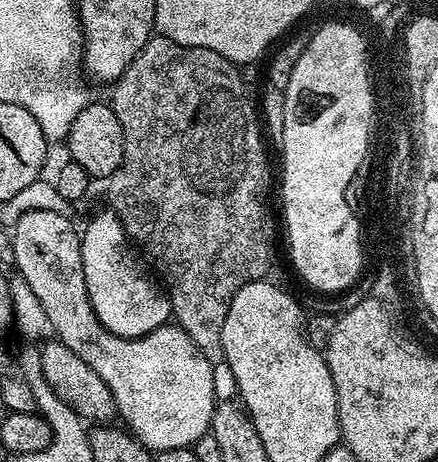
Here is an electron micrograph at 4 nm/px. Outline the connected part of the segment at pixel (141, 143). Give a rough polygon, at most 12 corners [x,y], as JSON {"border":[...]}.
{"border":[[153,35],[111,86],[111,212],[213,363],[265,280],[235,64]]}

